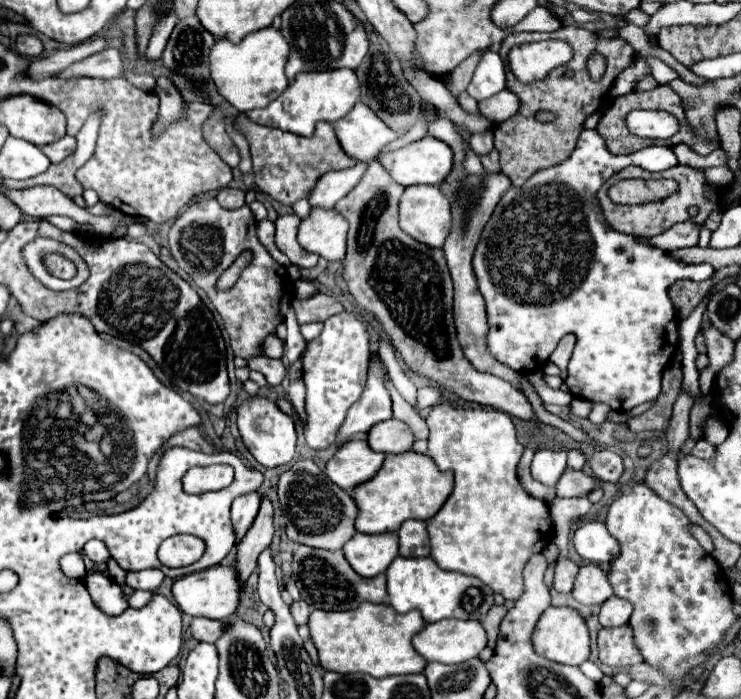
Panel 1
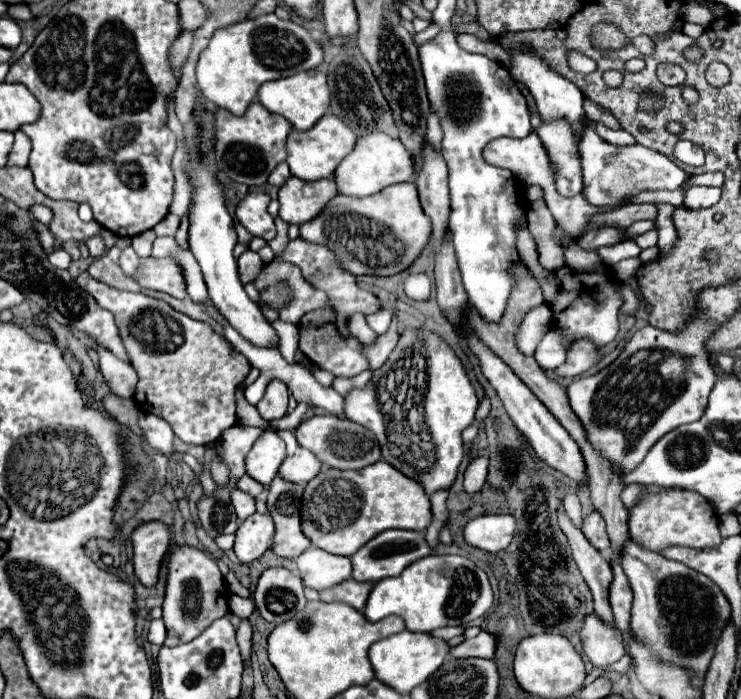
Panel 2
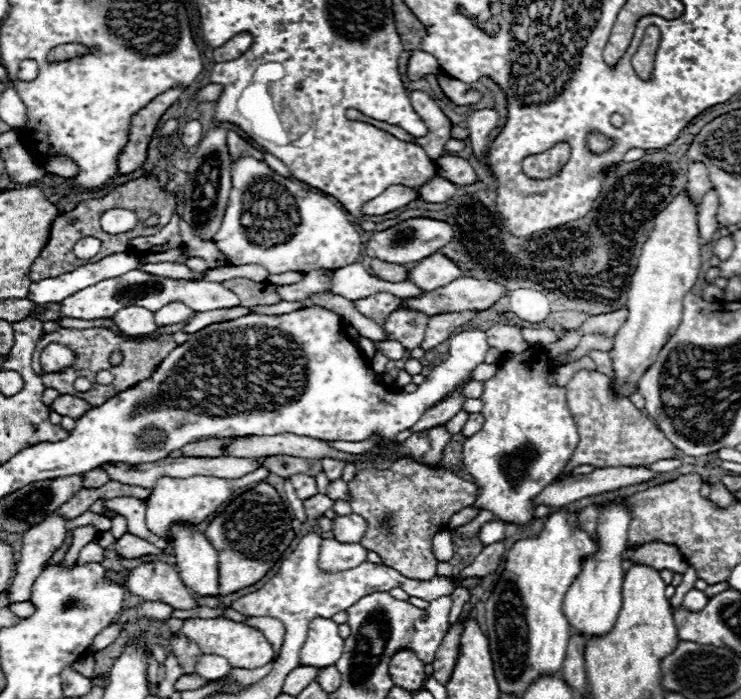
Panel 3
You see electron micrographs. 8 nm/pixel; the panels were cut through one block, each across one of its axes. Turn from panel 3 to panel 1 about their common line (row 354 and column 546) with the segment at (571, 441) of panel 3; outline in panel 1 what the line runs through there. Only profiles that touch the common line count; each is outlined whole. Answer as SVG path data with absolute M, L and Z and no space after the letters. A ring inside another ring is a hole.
M438 404L432 408L432 412L426 418L426 424L430 428L430 436L428 436L428 456L436 462L436 466L440 470L452 470L454 472L454 490L448 496L448 500L444 502L444 506L440 508L440 512L430 518L428 524L428 534L430 534L430 544L432 544L432 558L436 560L436 564L444 570L454 570L454 572L464 572L464 574L472 574L476 578L480 578L484 584L488 584L496 594L502 594L506 600L518 600L524 594L524 578L522 578L522 570L526 566L526 562L530 560L532 554L542 552L548 542L552 542L552 534L554 534L554 526L550 520L550 508L544 500L538 500L534 496L530 496L518 482L518 462L522 458L524 448L518 444L516 440L516 432L514 432L514 424L510 420L510 416L506 412L494 410L494 408L472 408L472 410L464 410L464 408L452 408L450 404Z

